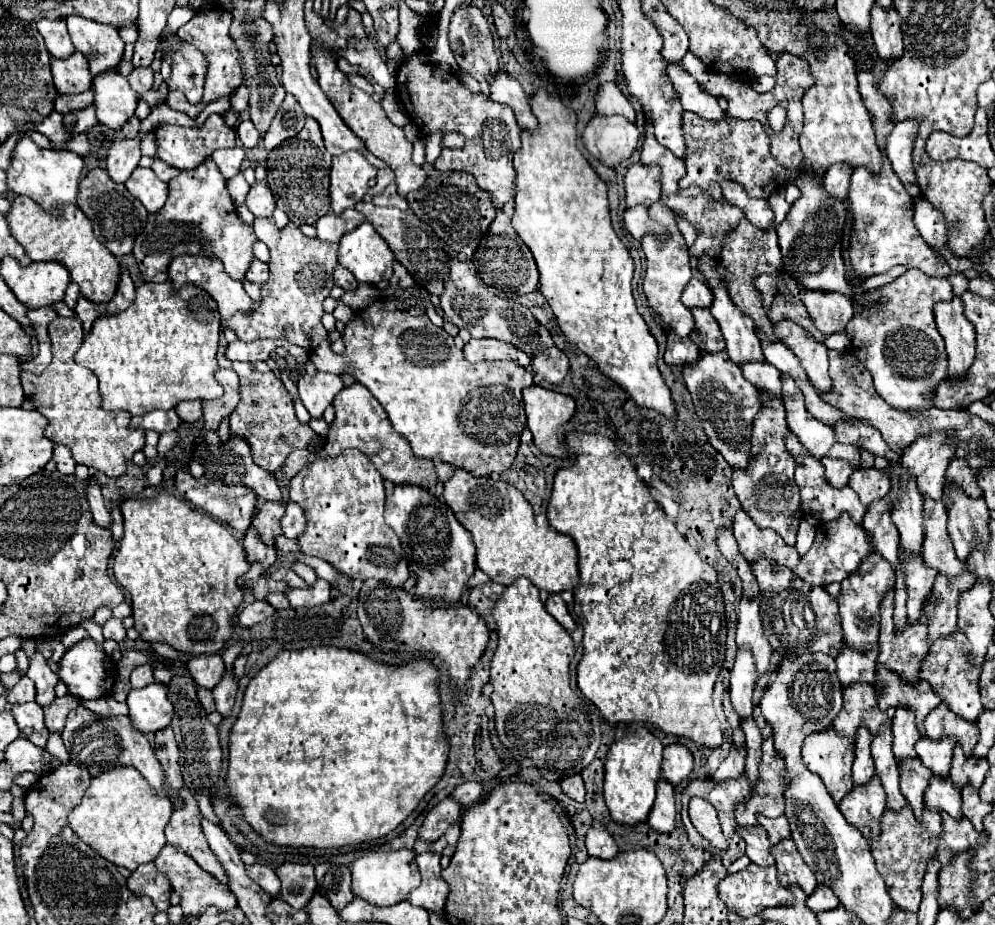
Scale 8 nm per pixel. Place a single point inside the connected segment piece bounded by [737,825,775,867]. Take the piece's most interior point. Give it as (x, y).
(758, 845)

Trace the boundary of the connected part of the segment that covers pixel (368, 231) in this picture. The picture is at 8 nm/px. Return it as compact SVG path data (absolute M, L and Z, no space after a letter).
M369 221L339 241L339 263L347 267L359 283L375 285L387 281L393 275L393 261L393 251Z

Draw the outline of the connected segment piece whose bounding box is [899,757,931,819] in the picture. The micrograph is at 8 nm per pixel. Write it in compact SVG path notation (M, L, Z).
M903 759L899 763L899 773L901 773L901 793L913 807L913 813L917 819L921 819L921 809L923 809L923 791L927 789L927 783L931 779L931 771L919 763L919 759Z

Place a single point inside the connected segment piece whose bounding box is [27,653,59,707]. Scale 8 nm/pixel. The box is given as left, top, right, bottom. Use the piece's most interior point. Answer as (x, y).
(45, 680)

